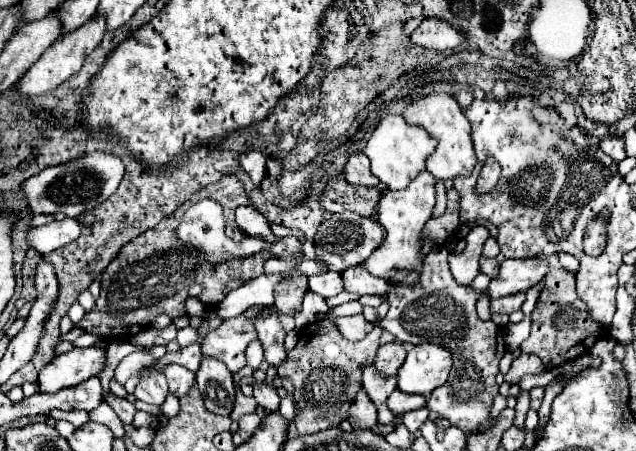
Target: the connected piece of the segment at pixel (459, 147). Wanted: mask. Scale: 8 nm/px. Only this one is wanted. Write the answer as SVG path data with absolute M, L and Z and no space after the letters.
M443 91L429 93L429 95L409 103L407 109L403 111L403 119L407 123L421 125L423 129L427 129L437 139L435 151L425 161L425 167L431 175L445 181L445 179L469 175L473 171L473 165L477 159L473 153L473 143L471 143L471 125L469 125L469 119L463 115L463 111L461 111L461 107L453 95L443 93Z

